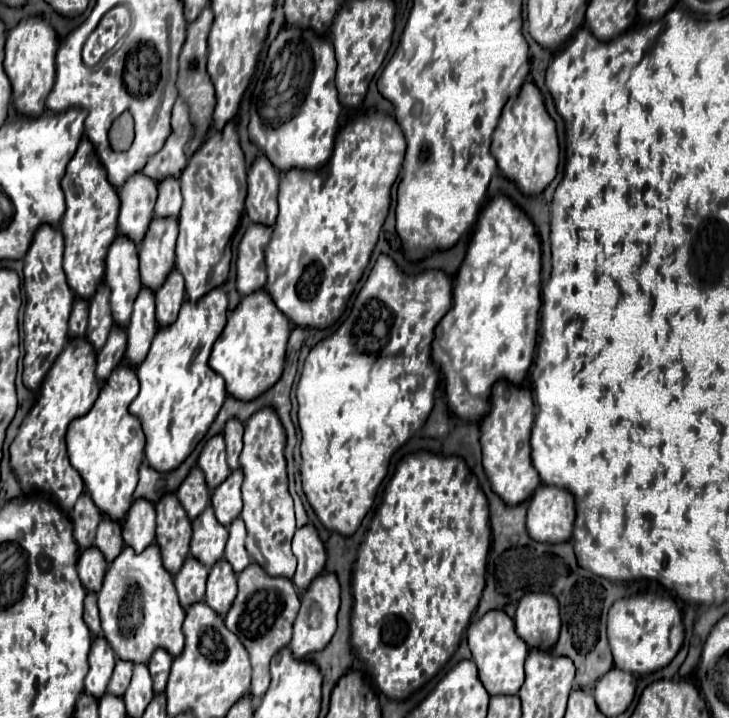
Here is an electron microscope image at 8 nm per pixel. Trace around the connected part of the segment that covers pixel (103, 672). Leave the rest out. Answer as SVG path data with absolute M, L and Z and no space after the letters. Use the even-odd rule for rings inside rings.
M98 637L98 641L92 641L88 661L90 661L90 671L84 681L84 691L94 699L100 699L106 693L108 681L116 665L116 657L114 653L110 653L110 645L106 645L104 637Z

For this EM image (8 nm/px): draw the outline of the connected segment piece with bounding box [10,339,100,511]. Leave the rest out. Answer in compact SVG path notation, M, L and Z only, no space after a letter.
M86 339L70 341L50 367L36 405L22 421L18 435L10 445L10 465L20 481L22 493L30 495L32 489L46 491L58 501L60 509L64 511L72 511L76 499L84 491L80 473L68 461L66 431L74 419L86 415L92 409L94 401L100 395L100 381L96 379L94 369L96 353L92 345Z

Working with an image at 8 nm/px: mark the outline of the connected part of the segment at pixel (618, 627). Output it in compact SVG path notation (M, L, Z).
M642 593L616 601L608 617L608 641L616 669L646 675L664 669L678 653L684 641L682 615L670 597L658 593Z

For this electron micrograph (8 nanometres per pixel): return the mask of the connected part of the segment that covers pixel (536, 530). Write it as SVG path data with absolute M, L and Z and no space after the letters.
M542 485L530 499L526 531L538 543L564 543L572 537L574 497L566 489Z

